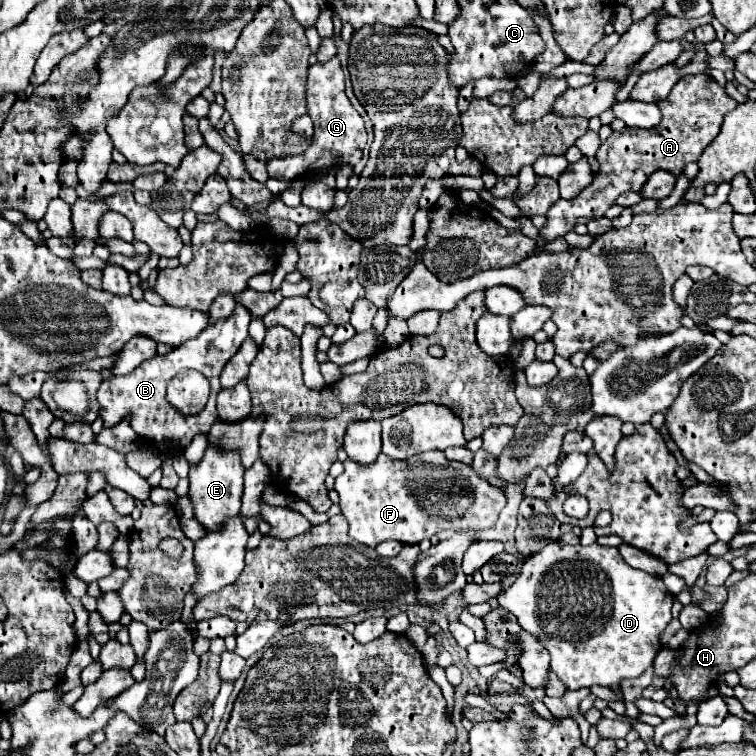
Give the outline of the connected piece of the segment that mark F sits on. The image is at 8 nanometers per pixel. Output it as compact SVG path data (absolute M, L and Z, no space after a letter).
M441 451L423 453L415 461L399 465L385 455L367 467L345 461L345 471L335 479L333 489L339 495L341 513L349 523L349 537L367 547L377 547L387 539L419 543L421 539L429 539L445 529L481 531L493 527L505 507L505 493L501 489L479 479L471 471L471 464L467 467L463 463L447 461Z

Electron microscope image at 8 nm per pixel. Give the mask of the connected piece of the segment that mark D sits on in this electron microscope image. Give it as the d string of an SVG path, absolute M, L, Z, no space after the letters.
M553 541L523 563L517 581L497 599L505 611L517 617L517 623L527 633L533 633L533 637L545 645L551 655L551 669L567 689L591 685L611 687L625 677L643 675L653 665L653 659L661 649L661 631L673 619L671 607L675 597L663 585L661 577L629 567L617 551L619 549L615 547L603 547L599 543L583 547Z

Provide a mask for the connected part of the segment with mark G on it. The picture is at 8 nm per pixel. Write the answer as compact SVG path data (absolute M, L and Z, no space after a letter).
M333 57L327 63L315 63L309 67L307 75L307 115L313 119L313 143L303 155L295 157L281 157L267 161L267 173L279 181L295 181L303 177L307 171L313 169L327 169L337 165L355 165L361 159L367 131L363 125L361 115L351 105L349 97L345 95L345 77L339 65L339 57Z

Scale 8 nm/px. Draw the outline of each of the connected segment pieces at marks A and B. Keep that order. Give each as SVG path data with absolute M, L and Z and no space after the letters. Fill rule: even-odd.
M707 73L681 77L677 85L671 89L669 99L659 101L662 120L657 129L639 131L639 129L623 129L619 133L611 133L611 137L601 143L597 151L597 161L601 163L601 173L593 179L593 183L581 191L573 201L557 201L547 217L545 227L539 229L539 237L545 241L553 241L567 231L571 231L577 223L589 223L591 219L603 217L603 213L615 203L615 199L625 191L641 191L651 173L663 169L673 175L681 175L683 167L691 161L697 161L703 149L719 135L725 113L737 107L737 103L725 93L721 85L715 83Z
M237 305L233 315L227 319L217 321L215 325L207 327L199 337L183 343L181 347L173 349L165 357L153 357L151 361L139 365L133 373L123 375L123 377L109 377L101 383L97 391L97 399L101 403L101 419L103 427L113 427L121 423L129 413L129 425L135 429L135 433L145 439L161 445L163 441L169 443L173 449L185 449L193 441L195 435L205 435L211 425L217 421L217 411L215 411L215 397L221 391L219 385L219 373L225 367L225 363L237 353L241 343L247 339L247 327L249 327L251 315L245 307ZM181 369L197 369L209 377L209 383L213 385L213 393L207 401L207 407L199 415L184 416L173 409L166 400L167 383L181 371Z

